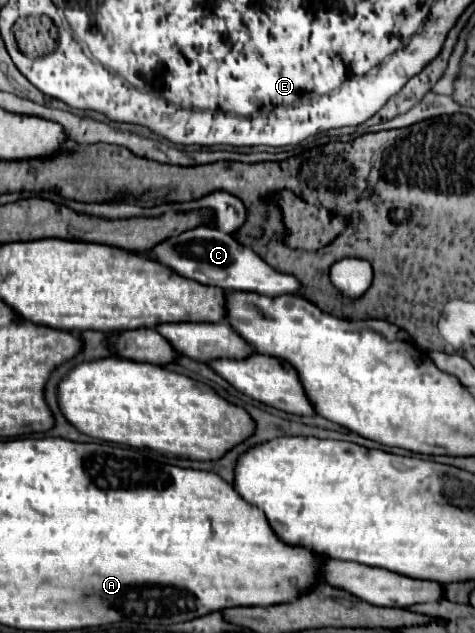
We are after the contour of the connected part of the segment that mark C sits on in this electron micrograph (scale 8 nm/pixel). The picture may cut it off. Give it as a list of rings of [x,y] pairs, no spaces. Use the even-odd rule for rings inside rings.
[[[199,226],[199,228],[187,230],[181,236],[175,236],[157,244],[147,254],[151,260],[171,266],[181,276],[187,276],[207,286],[219,286],[223,290],[243,290],[243,292],[257,292],[267,296],[301,292],[301,282],[297,278],[293,278],[291,274],[273,270],[251,248],[239,244],[231,234],[225,234],[211,226]]]

